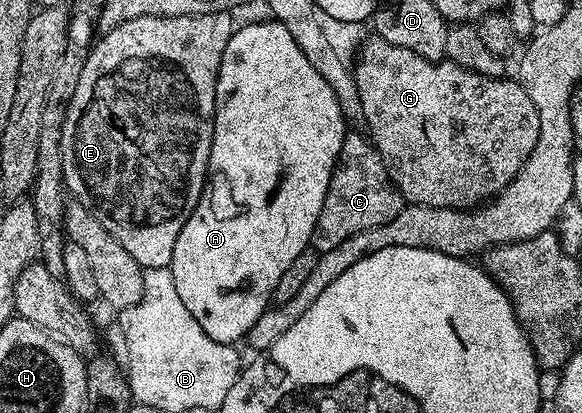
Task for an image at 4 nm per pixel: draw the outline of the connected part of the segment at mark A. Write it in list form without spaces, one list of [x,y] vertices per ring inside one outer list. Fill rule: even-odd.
[[[266,18],[254,24],[245,24],[234,31],[227,42],[227,50],[223,50],[223,62],[217,75],[215,90],[215,111],[213,111],[213,141],[209,155],[209,171],[202,192],[191,218],[179,230],[175,238],[175,254],[173,255],[173,277],[175,290],[179,290],[179,298],[183,298],[183,306],[195,314],[195,322],[203,326],[203,334],[220,344],[236,345],[237,340],[244,341],[248,337],[251,326],[259,322],[265,309],[270,307],[275,286],[279,286],[279,278],[287,271],[287,266],[299,258],[304,248],[310,247],[309,239],[315,230],[315,222],[319,218],[319,210],[323,210],[323,198],[327,198],[327,186],[331,182],[331,174],[337,165],[339,150],[343,146],[343,138],[347,131],[347,121],[339,106],[339,98],[335,98],[335,90],[327,86],[327,78],[307,62],[307,54],[299,50],[299,42],[291,38],[291,30],[280,24],[278,20]]]

